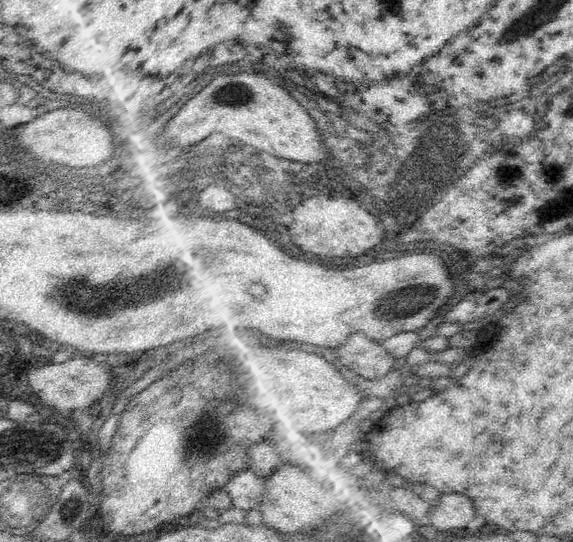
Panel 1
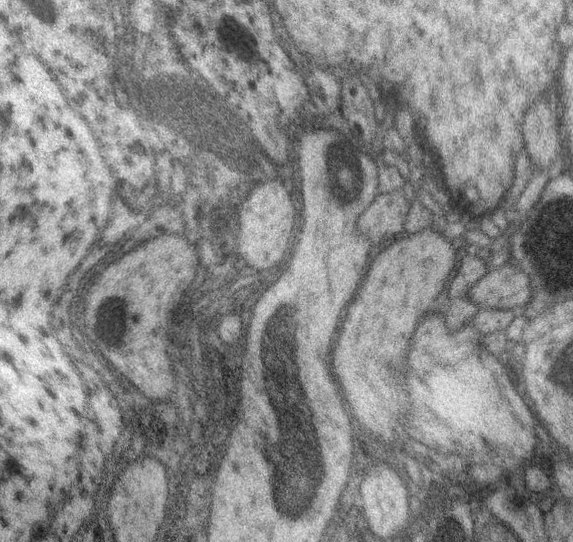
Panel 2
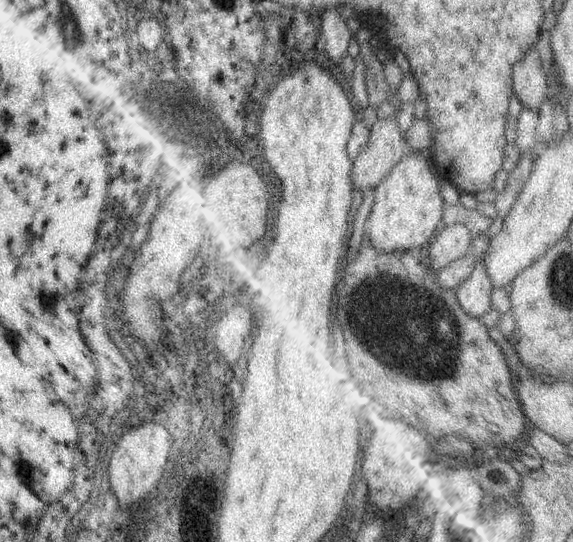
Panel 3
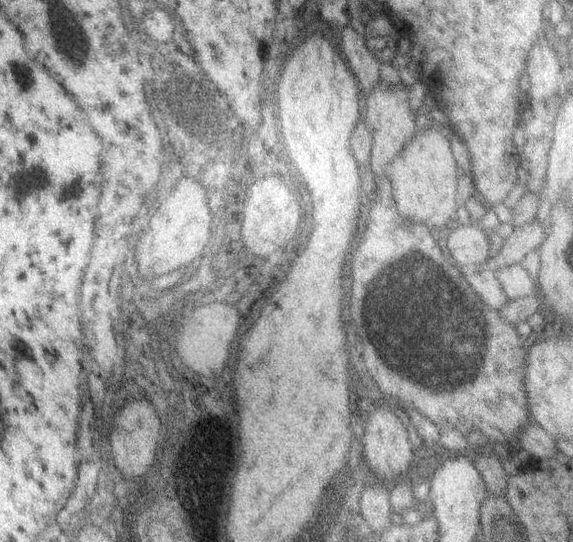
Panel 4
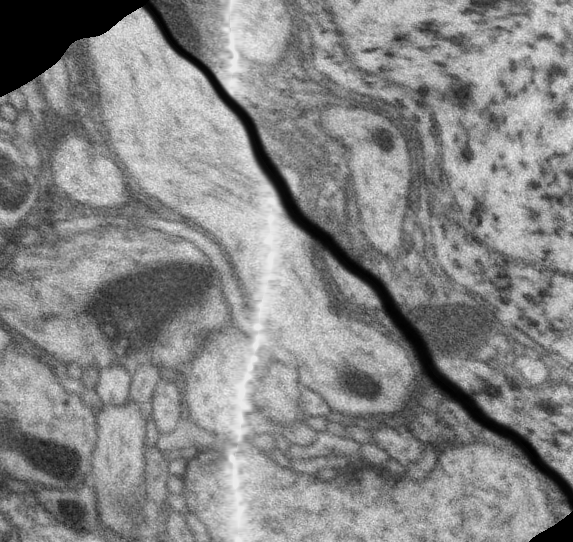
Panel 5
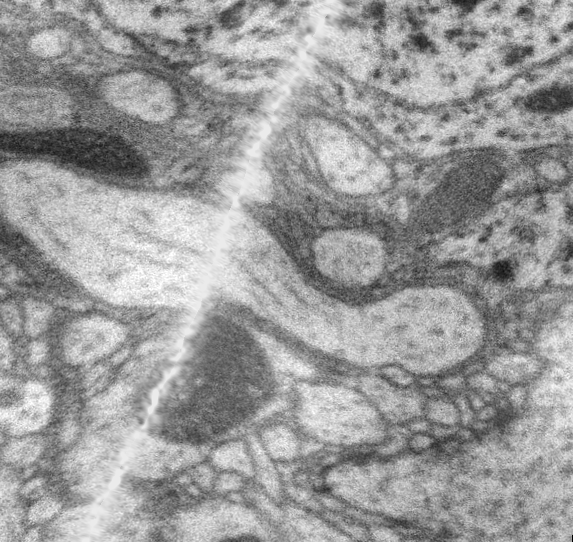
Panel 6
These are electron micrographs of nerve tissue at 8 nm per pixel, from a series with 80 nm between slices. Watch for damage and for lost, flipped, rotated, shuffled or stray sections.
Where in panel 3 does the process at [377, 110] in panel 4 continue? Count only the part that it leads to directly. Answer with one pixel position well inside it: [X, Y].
[384, 144]

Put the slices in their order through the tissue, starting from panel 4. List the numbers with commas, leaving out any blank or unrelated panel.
4, 6, 3, 5, 1, 2

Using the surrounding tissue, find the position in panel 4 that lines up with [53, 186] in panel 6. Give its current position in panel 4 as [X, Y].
[245, 518]

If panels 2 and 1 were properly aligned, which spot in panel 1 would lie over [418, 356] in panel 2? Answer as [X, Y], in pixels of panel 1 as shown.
[203, 423]

